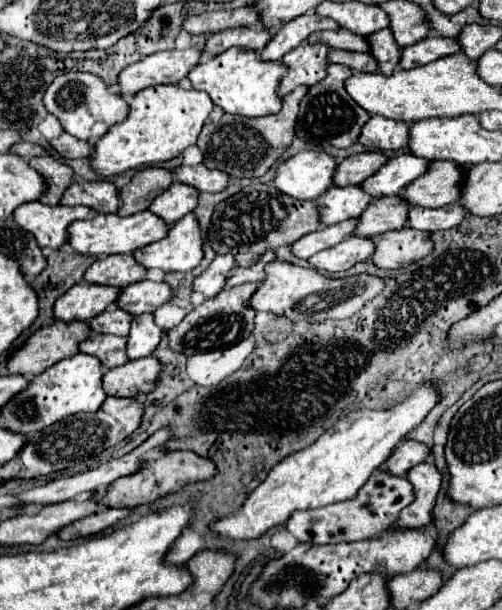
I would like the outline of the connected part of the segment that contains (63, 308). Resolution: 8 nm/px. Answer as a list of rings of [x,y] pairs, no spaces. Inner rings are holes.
[[[77,283],[55,303],[55,319],[61,321],[89,321],[103,313],[107,305],[117,301],[121,287],[97,285],[97,283]]]

